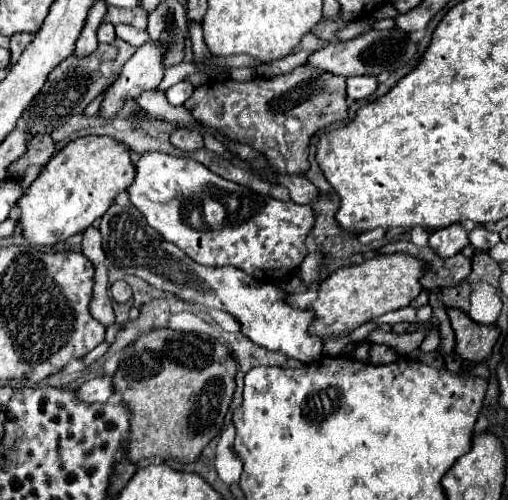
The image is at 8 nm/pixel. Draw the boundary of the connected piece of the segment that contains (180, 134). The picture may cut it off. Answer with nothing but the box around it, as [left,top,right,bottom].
[169,129,203,151]

